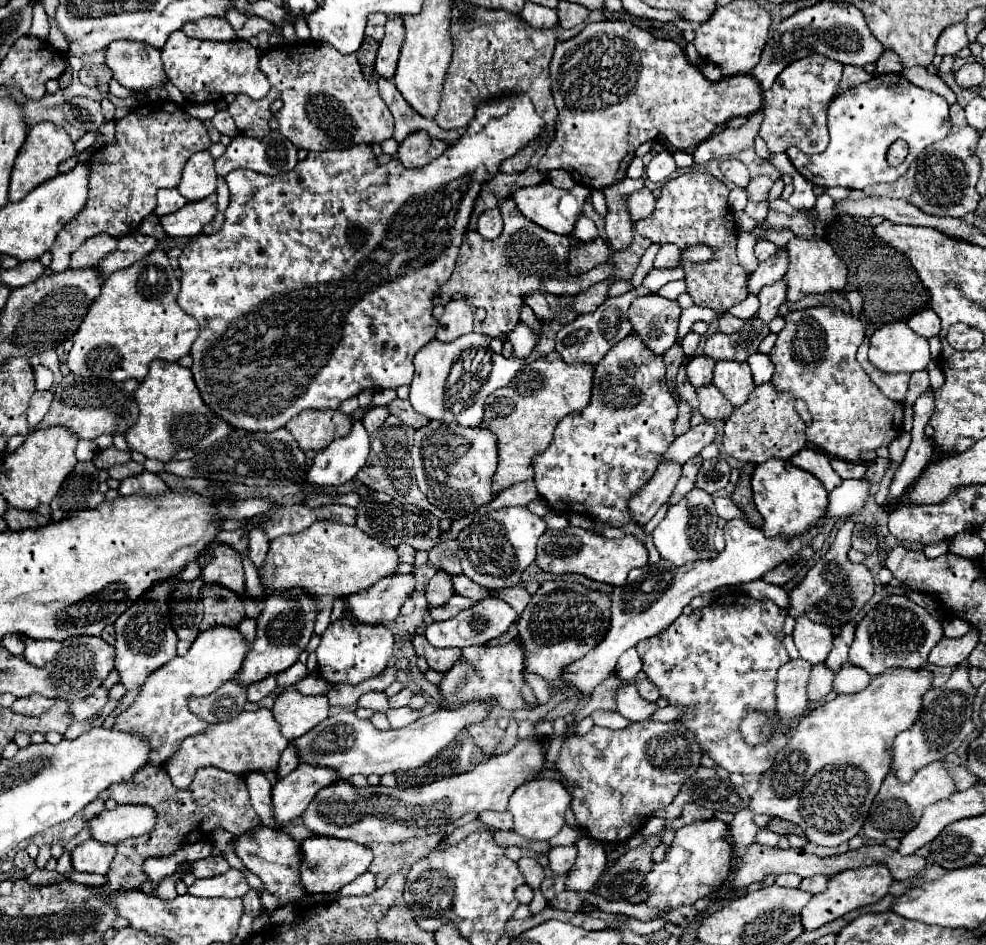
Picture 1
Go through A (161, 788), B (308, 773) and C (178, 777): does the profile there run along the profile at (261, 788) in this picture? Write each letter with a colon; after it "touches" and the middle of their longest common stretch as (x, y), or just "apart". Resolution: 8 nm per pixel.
A: touches (249, 798)
B: touches (270, 802)
C: touches (254, 770)

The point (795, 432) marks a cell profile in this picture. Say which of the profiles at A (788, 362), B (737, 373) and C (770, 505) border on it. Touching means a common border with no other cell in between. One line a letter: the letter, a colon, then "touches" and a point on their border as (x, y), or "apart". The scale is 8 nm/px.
A: touches (780, 391)
B: touches (746, 399)
C: touches (773, 457)

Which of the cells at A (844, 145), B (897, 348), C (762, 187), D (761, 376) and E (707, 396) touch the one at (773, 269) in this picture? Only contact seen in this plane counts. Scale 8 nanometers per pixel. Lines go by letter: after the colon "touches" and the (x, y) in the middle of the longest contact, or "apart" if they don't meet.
A: apart
B: apart
C: apart
D: apart
E: apart

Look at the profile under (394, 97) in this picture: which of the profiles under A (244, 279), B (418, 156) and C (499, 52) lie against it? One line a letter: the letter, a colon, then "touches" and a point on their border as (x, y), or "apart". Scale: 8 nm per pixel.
A: touches (456, 141)
B: touches (427, 135)
C: touches (445, 129)

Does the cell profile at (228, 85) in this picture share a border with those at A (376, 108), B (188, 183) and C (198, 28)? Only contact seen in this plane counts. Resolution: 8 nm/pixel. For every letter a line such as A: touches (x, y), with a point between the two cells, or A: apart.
A: touches (268, 82)
B: apart
C: touches (205, 39)

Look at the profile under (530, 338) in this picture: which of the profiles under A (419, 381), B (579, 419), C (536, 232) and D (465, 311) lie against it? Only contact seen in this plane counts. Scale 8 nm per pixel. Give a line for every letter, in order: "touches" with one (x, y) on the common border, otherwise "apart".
A: touches (517, 358)
B: apart
C: touches (511, 330)
D: apart

